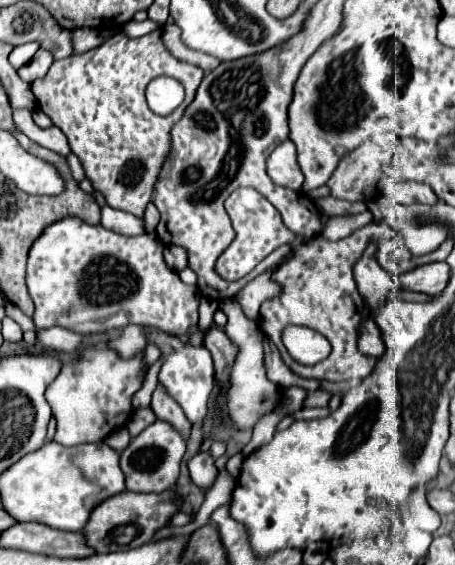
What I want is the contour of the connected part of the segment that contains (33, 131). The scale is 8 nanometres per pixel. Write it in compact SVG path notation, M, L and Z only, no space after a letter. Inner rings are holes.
M17 125L31 141L35 141L41 147L47 147L59 155L69 155L69 145L67 145L67 137L63 135L63 131L59 131L59 127L47 127L41 129L37 125Z

